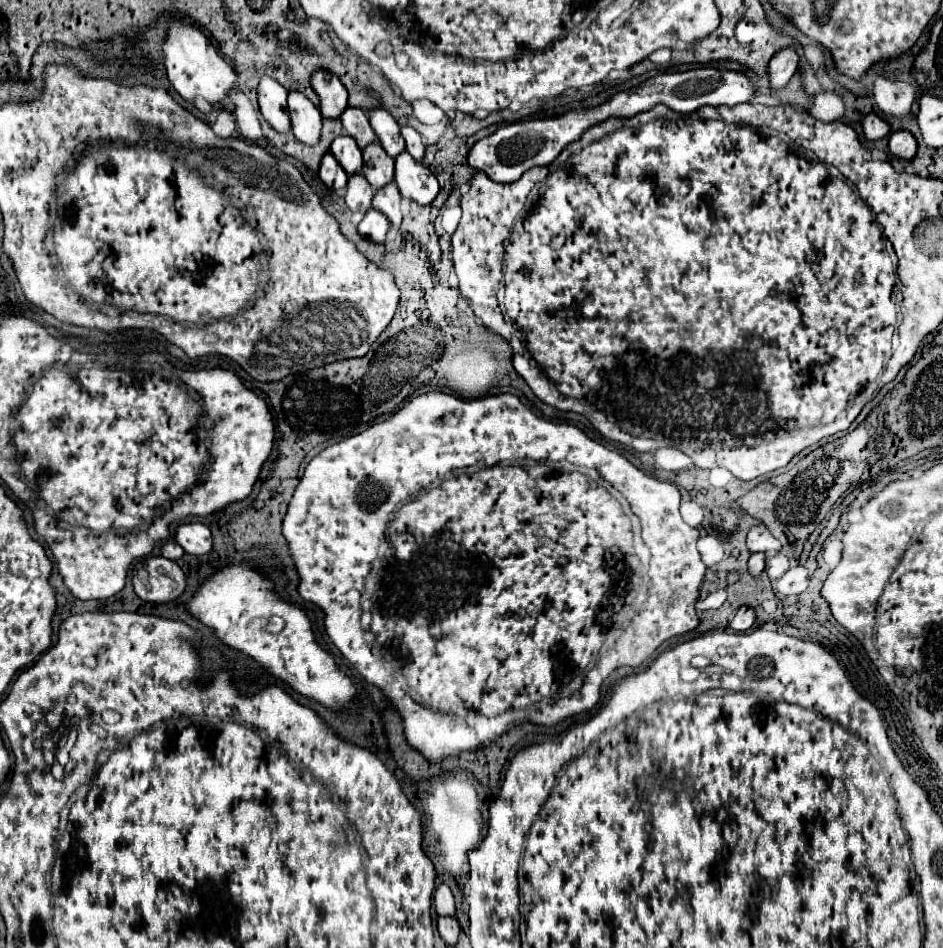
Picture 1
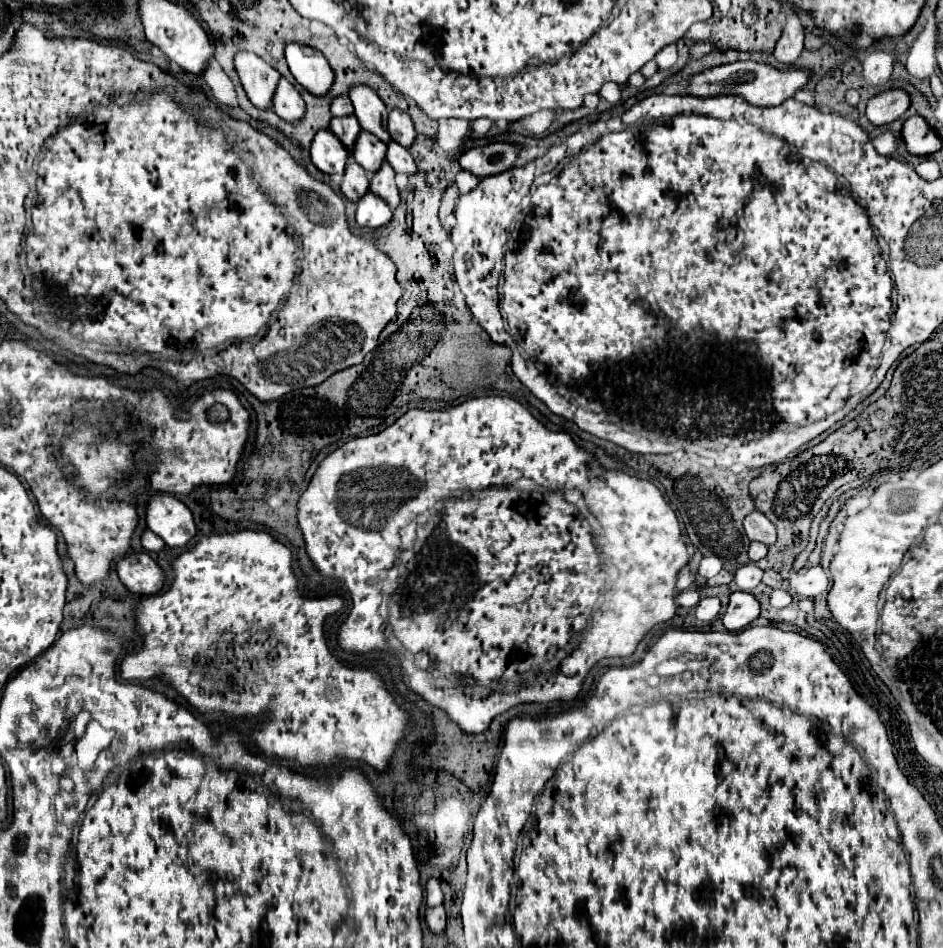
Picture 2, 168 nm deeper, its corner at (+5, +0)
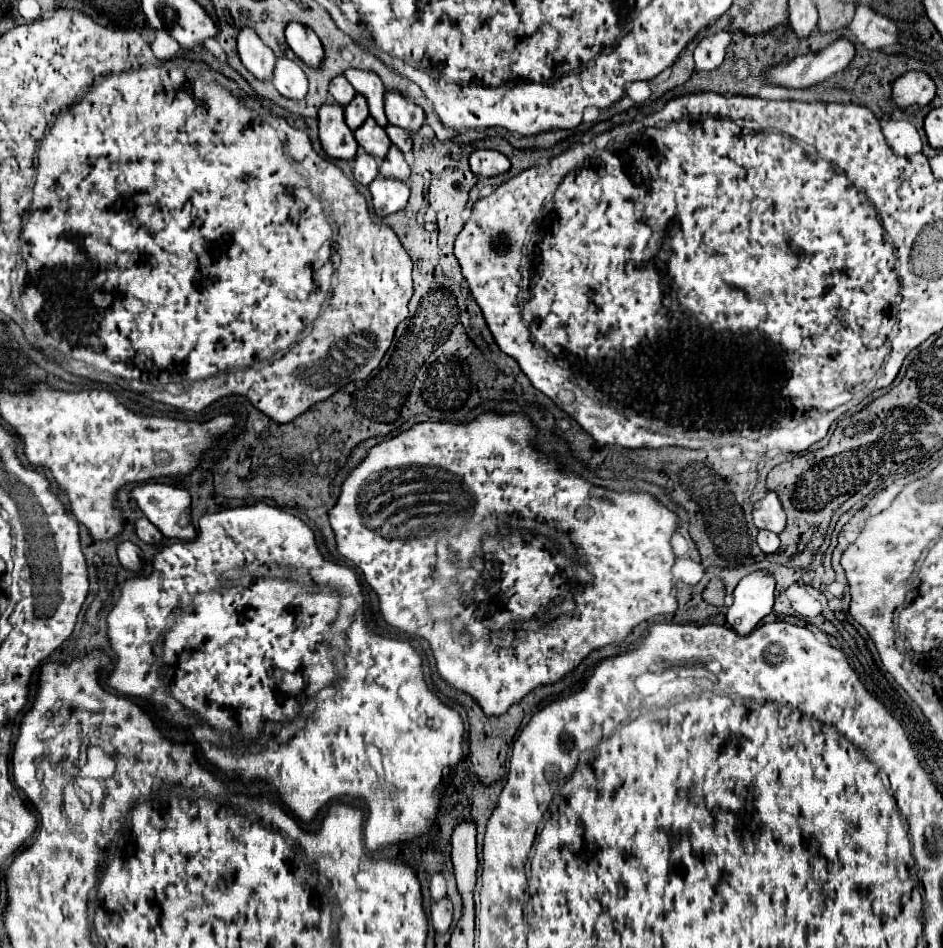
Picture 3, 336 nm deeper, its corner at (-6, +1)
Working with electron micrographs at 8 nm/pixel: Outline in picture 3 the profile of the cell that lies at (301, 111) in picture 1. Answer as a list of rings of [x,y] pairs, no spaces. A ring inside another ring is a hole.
[[[287,57],[277,59],[271,83],[287,99],[301,101],[307,95],[307,77],[303,69],[295,61],[289,61]]]

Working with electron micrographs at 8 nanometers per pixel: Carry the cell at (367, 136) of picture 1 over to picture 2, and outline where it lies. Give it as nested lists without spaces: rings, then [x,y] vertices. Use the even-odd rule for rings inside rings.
[[[348,96],[334,98],[332,104],[330,104],[330,112],[332,112],[332,116],[348,116],[348,114],[352,114],[354,108],[350,104],[350,98]]]

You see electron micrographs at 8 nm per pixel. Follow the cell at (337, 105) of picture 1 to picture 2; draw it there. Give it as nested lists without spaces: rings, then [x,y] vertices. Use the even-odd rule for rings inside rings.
[[[290,42],[286,44],[284,52],[286,52],[288,68],[298,84],[302,84],[308,92],[316,96],[322,96],[330,90],[334,82],[334,74],[320,50],[298,42]]]

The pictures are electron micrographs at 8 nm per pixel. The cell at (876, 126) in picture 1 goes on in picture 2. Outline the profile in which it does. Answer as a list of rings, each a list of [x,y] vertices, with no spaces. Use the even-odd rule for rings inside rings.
[[[890,88],[868,100],[866,118],[874,126],[886,126],[898,120],[910,108],[910,94],[902,88]]]

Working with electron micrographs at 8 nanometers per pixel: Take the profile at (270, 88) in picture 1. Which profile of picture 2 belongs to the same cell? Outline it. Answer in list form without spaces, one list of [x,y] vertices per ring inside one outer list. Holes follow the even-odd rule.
[[[242,50],[234,56],[234,68],[250,102],[262,110],[270,108],[270,100],[274,96],[274,88],[280,80],[280,74],[258,54]]]

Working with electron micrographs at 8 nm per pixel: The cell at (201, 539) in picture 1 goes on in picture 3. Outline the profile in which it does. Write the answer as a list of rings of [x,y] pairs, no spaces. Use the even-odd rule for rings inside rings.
[[[145,483],[135,487],[131,495],[145,517],[157,525],[165,537],[195,537],[195,527],[191,523],[191,495],[185,489],[165,483]]]

